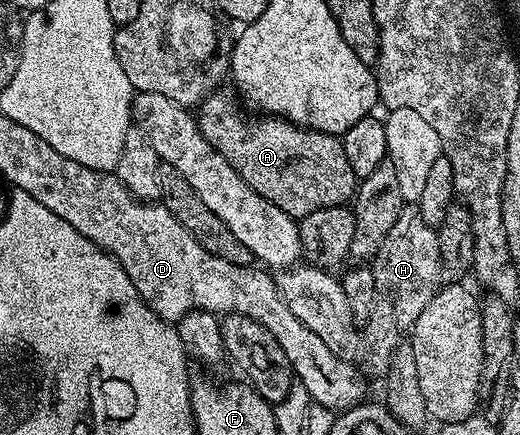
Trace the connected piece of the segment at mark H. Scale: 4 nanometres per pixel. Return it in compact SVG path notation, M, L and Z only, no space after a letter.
M404 207L401 215L397 215L397 223L389 227L389 235L385 235L370 266L375 294L373 311L365 323L365 349L368 353L362 369L368 378L386 378L393 351L410 334L417 315L425 311L425 303L439 292L439 272L442 274L444 269L436 226L425 223L418 208Z

